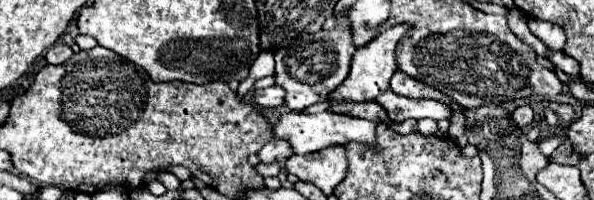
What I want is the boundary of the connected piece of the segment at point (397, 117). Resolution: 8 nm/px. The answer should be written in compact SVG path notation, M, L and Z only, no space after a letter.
M392 89L382 93L382 97L376 99L378 105L386 109L386 115L392 123L402 123L410 117L422 119L422 117L432 117L432 119L450 119L450 107L440 103L440 101L430 101L430 99L406 99L394 95Z

